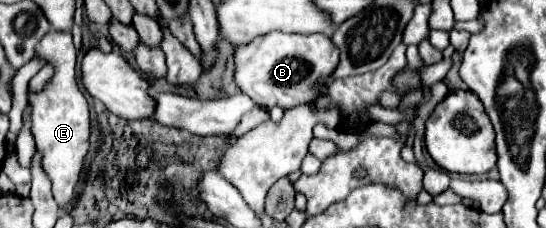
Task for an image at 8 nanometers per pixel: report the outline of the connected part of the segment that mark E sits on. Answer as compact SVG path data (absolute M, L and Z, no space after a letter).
M51 31L51 35L45 35L45 39L37 45L37 57L53 63L55 75L41 93L29 95L33 113L31 133L37 153L41 155L41 167L51 179L53 197L59 209L67 209L67 205L75 197L75 189L83 171L83 159L89 151L89 105L75 79L75 47L71 41L71 33Z

